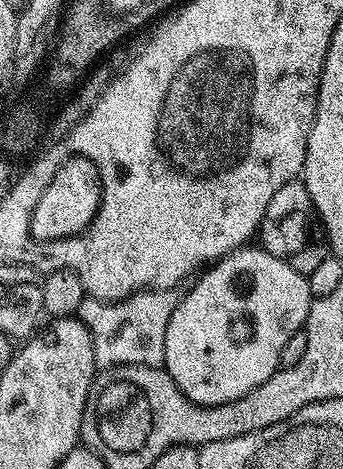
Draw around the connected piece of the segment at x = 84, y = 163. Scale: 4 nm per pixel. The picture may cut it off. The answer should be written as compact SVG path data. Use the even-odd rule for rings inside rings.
M85 156L66 157L30 216L30 235L39 242L78 237L88 229L100 202L101 180L94 163Z

